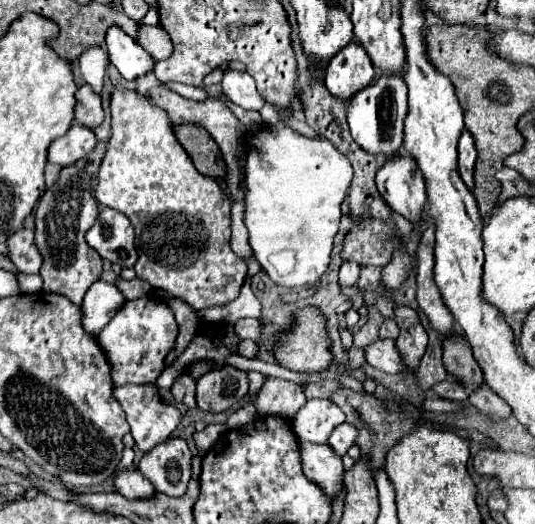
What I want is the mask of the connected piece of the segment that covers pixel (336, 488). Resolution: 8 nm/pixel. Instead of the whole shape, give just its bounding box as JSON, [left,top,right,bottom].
[301,443,343,499]

